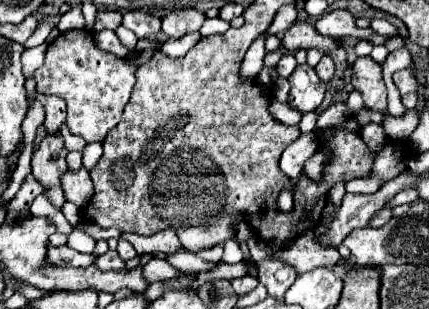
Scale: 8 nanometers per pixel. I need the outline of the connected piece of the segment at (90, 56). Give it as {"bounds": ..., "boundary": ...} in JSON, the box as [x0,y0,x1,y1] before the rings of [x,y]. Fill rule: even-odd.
{"bounds":[34,30,134,142],"boundary":[[[68,30],[54,38],[46,50],[46,60],[44,64],[34,72],[36,88],[40,94],[54,94],[62,96],[66,100],[66,124],[72,134],[82,136],[86,142],[102,142],[104,136],[120,122],[122,110],[130,100],[130,92],[134,88],[134,64],[126,62],[110,52],[100,50],[94,44],[94,36],[88,30]]]}

